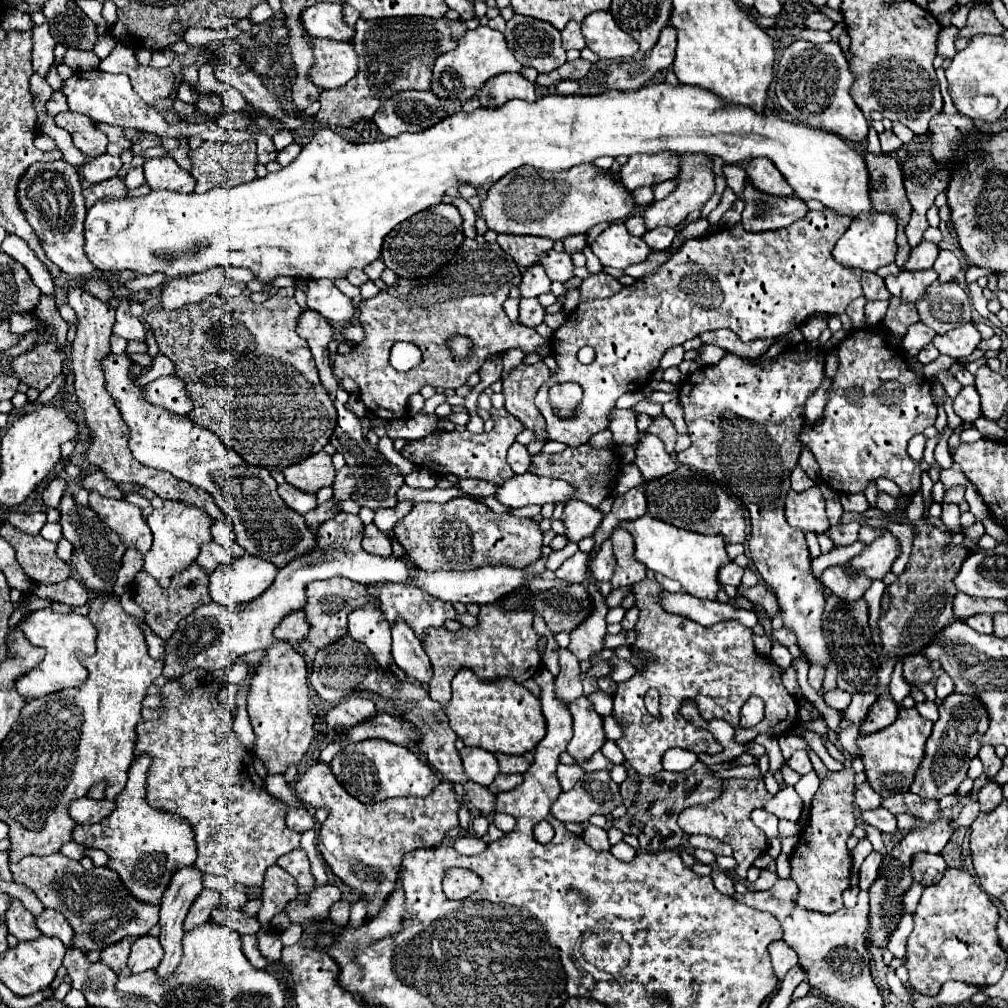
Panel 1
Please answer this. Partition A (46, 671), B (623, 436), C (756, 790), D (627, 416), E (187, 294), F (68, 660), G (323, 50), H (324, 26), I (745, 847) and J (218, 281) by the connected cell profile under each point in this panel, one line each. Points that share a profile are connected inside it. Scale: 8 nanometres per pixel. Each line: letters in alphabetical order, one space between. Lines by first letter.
A F
B D
C I
E J
G
H

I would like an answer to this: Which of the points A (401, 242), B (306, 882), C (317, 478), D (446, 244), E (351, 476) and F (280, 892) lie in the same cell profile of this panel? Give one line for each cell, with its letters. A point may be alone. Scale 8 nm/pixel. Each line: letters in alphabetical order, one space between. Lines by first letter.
A D
B
C
E
F

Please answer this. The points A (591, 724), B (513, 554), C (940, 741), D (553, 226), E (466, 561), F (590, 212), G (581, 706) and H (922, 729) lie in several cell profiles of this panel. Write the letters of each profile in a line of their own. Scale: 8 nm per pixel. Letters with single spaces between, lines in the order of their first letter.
A G
B E
C
D F
H

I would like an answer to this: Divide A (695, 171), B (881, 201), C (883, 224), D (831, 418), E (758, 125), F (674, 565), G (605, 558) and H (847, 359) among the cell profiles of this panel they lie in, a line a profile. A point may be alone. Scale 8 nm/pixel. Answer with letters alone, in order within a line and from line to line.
A
B
C
D H
E
F
G

